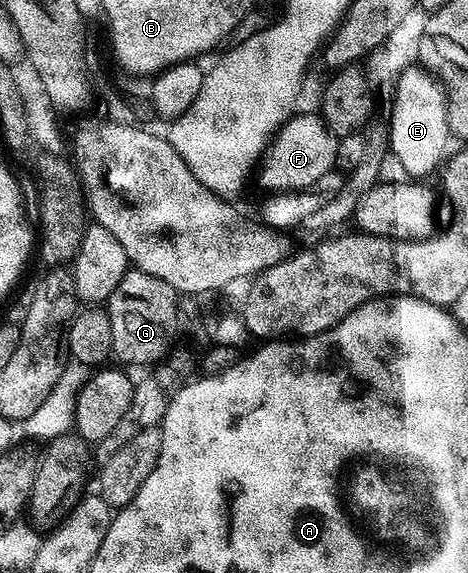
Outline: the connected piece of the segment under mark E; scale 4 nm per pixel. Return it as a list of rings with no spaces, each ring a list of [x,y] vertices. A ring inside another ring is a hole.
[[[417,63],[410,65],[409,68],[398,74],[391,90],[393,93],[393,110],[390,117],[390,150],[392,156],[397,156],[397,161],[401,164],[402,171],[405,172],[402,174],[413,179],[425,179],[428,173],[433,173],[436,169],[438,172],[439,166],[447,157],[445,148],[448,147],[449,141],[451,142],[444,90],[429,70]]]

